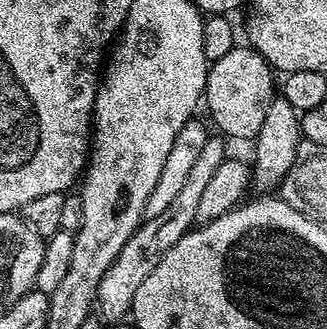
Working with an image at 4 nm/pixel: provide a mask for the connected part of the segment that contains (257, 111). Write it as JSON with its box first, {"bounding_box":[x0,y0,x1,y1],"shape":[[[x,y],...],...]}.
{"bounding_box":[205,44,277,140],"shape":[[[236,44],[233,52],[210,63],[207,72],[205,110],[211,113],[220,135],[254,140],[268,115],[269,106],[277,97],[277,78],[271,65],[247,44]]]}

